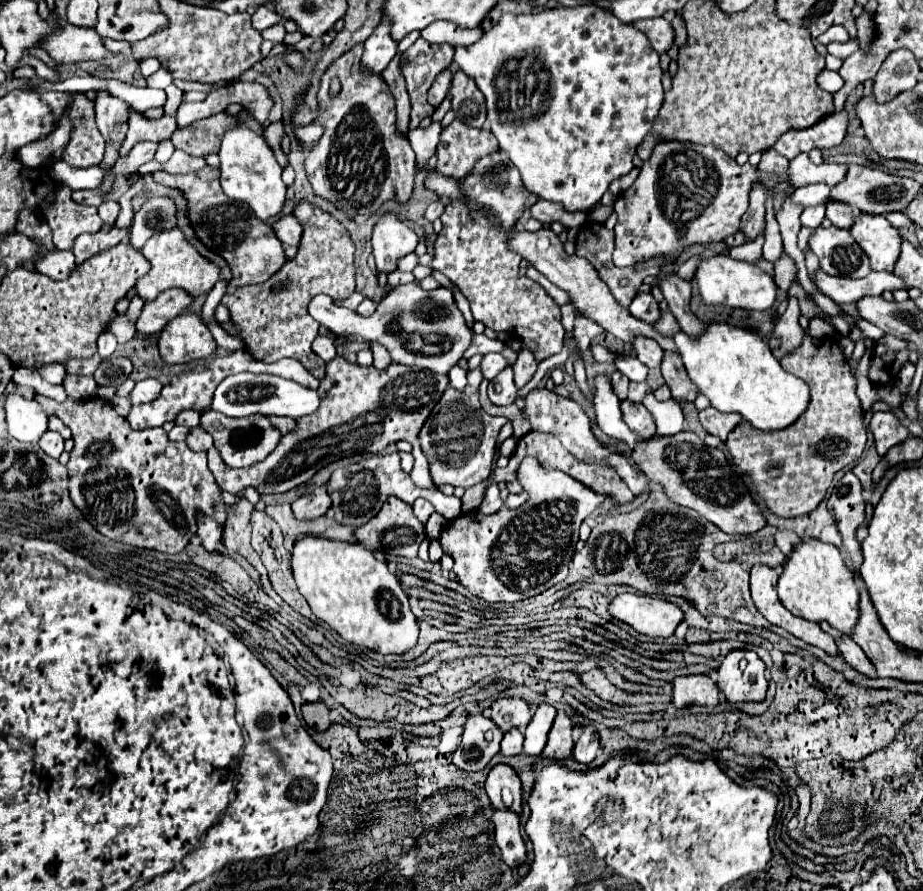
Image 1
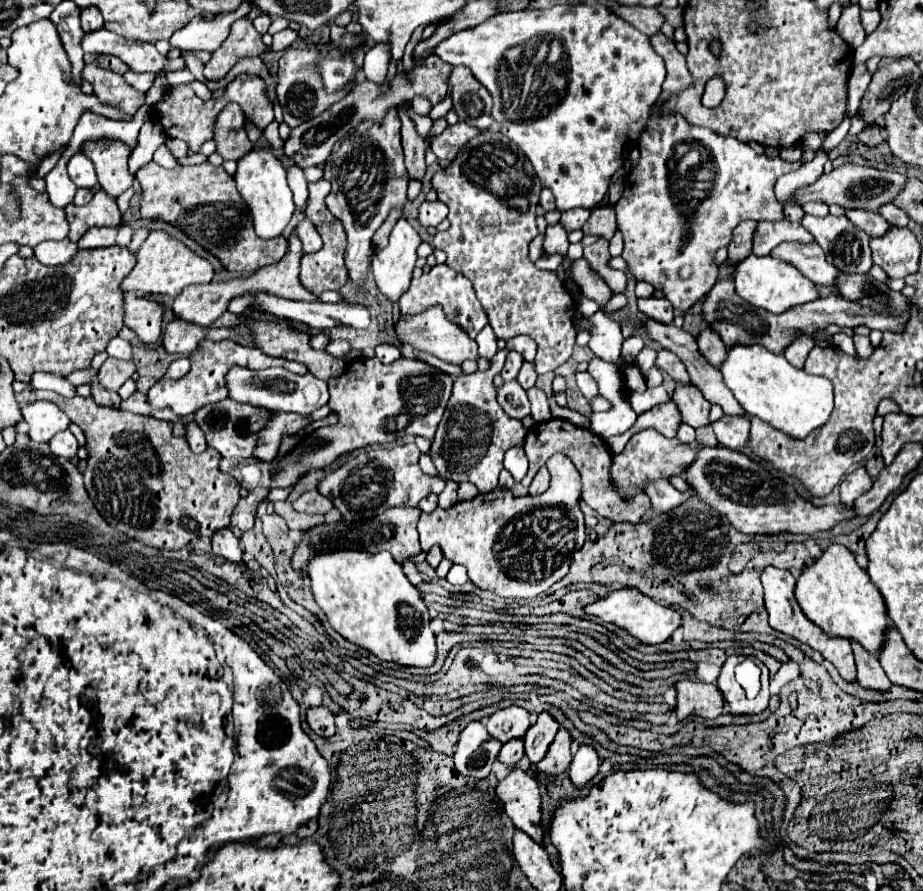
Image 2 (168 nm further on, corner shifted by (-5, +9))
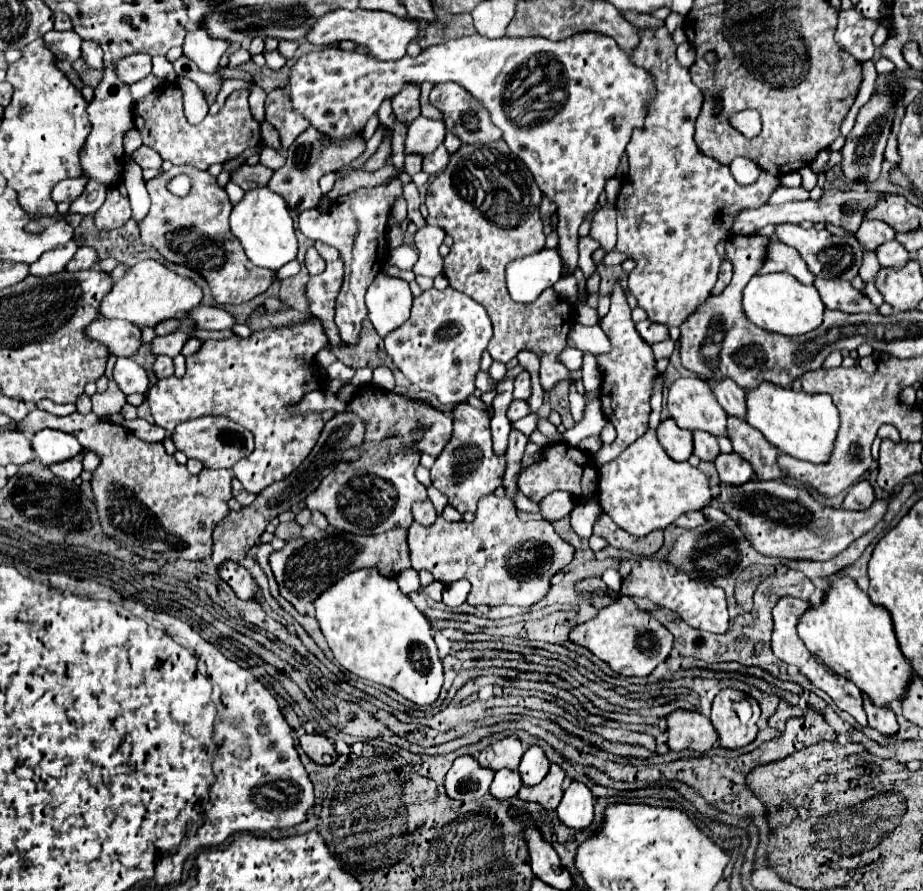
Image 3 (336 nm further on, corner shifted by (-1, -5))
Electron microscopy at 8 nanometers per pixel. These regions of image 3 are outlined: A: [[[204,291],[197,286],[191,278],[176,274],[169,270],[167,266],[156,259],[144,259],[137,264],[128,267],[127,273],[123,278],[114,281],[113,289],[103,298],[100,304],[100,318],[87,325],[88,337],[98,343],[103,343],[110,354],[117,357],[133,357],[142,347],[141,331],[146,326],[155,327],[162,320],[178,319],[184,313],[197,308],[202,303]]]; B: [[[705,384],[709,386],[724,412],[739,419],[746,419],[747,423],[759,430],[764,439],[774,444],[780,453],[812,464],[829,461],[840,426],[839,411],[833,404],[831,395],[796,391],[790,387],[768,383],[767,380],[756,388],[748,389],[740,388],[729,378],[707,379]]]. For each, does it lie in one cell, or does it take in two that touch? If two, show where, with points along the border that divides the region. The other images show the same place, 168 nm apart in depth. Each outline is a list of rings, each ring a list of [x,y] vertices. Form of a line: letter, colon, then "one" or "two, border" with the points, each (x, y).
A: two, border (100, 317), (126, 319), (141, 329)
B: two, border (744, 389), (745, 404), (746, 418)

